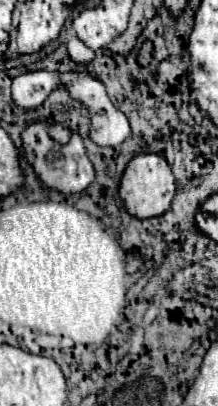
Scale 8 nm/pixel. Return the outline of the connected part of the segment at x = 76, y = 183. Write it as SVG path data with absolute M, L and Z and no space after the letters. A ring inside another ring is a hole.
M34 122L34 124L30 124L22 132L22 142L24 142L26 160L34 166L36 174L40 176L40 180L48 188L54 188L54 190L60 190L60 192L66 192L66 194L70 194L70 192L82 192L94 180L94 174L96 174L94 166L88 160L84 144L82 144L82 138L78 134L72 134L68 144L60 144L60 142L56 142L56 140L52 140L48 136L48 132L46 132L46 128L42 124Z

